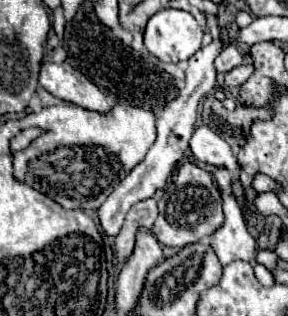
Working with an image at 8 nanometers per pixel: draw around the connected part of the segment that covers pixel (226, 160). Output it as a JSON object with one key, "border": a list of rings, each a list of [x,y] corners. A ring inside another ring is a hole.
{"border":[[[201,125],[195,129],[191,137],[191,151],[193,155],[213,167],[227,167],[229,171],[239,171],[237,159],[229,147],[227,141],[223,141],[215,131],[211,131],[207,125]]]}

